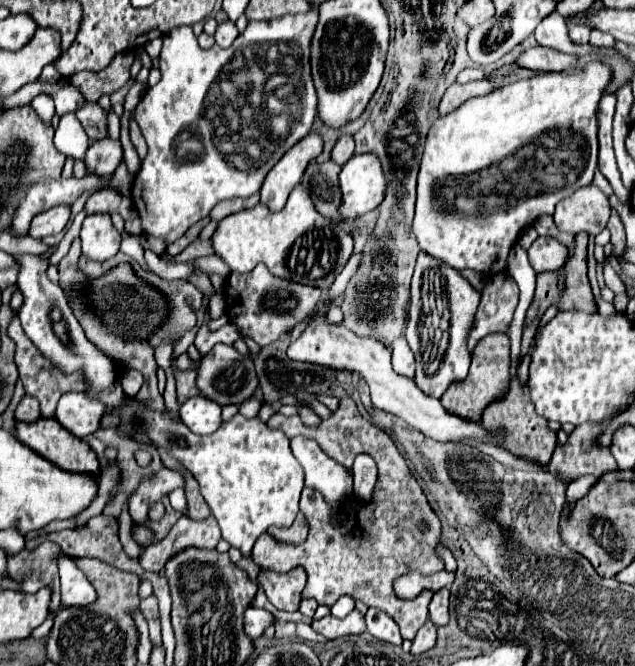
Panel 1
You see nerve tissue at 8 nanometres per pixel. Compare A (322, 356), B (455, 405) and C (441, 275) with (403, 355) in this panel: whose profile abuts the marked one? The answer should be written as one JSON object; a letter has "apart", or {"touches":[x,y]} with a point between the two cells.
{"A":{"touches":[394,369]},"B":"apart","C":{"touches":[413,355]}}

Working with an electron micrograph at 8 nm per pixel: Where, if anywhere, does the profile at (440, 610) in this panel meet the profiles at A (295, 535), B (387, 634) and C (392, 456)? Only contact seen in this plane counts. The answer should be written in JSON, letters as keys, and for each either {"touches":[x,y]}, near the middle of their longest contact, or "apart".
{"A":"apart","B":"apart","C":{"touches":[428,606]}}

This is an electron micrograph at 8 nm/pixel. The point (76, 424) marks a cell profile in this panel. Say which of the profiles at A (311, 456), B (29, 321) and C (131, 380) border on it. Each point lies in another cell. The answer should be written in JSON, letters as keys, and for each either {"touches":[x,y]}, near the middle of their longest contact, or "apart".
{"A":"apart","B":{"touches":[96,399]},"C":"apart"}

